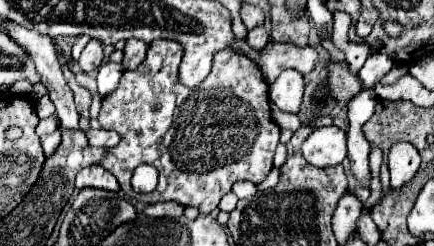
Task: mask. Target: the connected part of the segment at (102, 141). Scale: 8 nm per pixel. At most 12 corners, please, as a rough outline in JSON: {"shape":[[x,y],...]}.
{"shape":[[91,129],[87,137],[95,147],[115,147],[121,141],[117,131]]}

